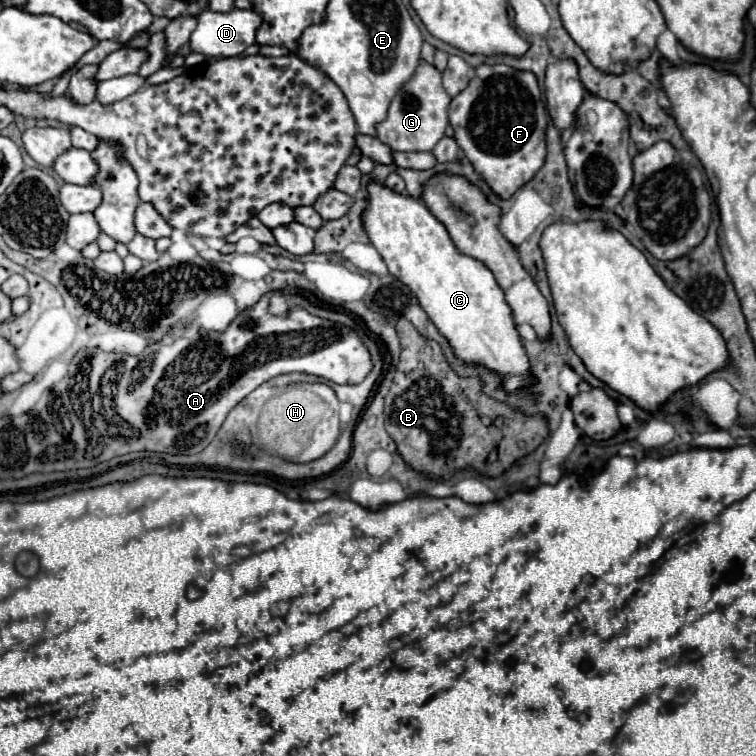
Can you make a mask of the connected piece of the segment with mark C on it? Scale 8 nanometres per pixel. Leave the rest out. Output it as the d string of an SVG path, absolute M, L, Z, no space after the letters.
M370 179L366 189L368 205L362 211L362 223L370 243L384 259L390 275L414 291L456 355L468 363L482 363L502 373L506 377L504 387L510 393L532 385L528 357L492 271L482 261L456 249L446 227L426 209L422 199L396 193L376 179Z

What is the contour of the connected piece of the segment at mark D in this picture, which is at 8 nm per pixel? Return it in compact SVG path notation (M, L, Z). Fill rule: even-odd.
M232 9L228 13L202 11L198 15L198 25L190 35L190 47L192 51L202 53L206 57L234 57L242 53L246 47L254 45L254 37L260 23L262 17L256 11L244 11L244 9Z

